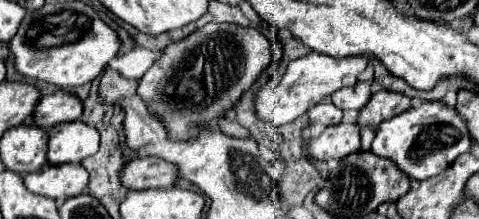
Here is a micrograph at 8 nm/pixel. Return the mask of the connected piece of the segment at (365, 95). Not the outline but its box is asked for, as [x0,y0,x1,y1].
[332,81,372,111]

